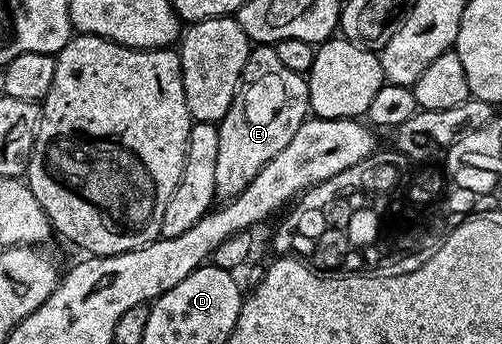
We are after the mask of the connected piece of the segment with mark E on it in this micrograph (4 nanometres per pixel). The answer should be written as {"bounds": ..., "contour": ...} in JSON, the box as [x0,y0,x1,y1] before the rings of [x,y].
{"bounds":[216,46,310,201],"contour":[[[252,46],[243,70],[243,82],[239,85],[239,92],[235,94],[229,113],[225,113],[225,117],[217,125],[220,141],[217,150],[216,196],[220,200],[230,201],[241,194],[249,181],[253,181],[253,177],[257,177],[257,173],[261,173],[261,169],[265,169],[265,165],[273,161],[273,157],[277,157],[277,153],[281,153],[281,149],[285,149],[289,141],[293,141],[293,133],[297,133],[297,129],[301,129],[303,122],[309,118],[310,106],[306,78],[293,73],[293,69],[285,69],[274,46]]]}

